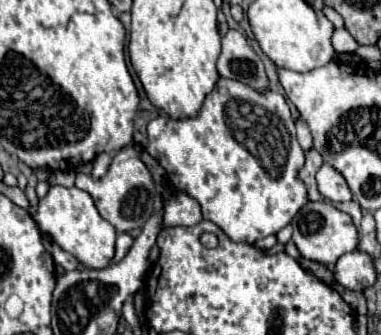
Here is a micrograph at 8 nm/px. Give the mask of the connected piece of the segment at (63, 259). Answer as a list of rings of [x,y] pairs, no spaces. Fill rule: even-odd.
[[[47,240],[47,244],[45,244],[45,250],[53,256],[53,260],[55,260],[55,264],[59,264],[59,266],[63,266],[65,270],[75,270],[75,268],[79,268],[79,264],[77,264],[77,260],[71,256],[71,254],[67,254],[65,250],[61,250],[53,240]]]

